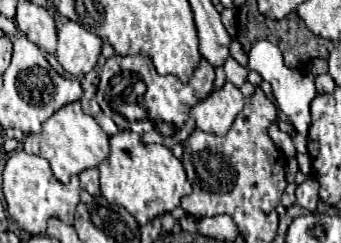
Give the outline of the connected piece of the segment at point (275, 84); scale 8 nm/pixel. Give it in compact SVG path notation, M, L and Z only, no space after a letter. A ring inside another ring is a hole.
M258 41L250 53L248 53L248 67L258 71L264 81L268 81L272 85L272 91L274 91L274 97L276 97L276 103L280 107L280 111L284 115L288 115L288 119L292 121L294 129L302 135L308 133L308 127L310 127L310 101L316 97L316 87L314 87L314 77L312 75L302 75L302 73L296 73L292 69L288 69L282 61L282 53L276 45L272 45L270 41Z

